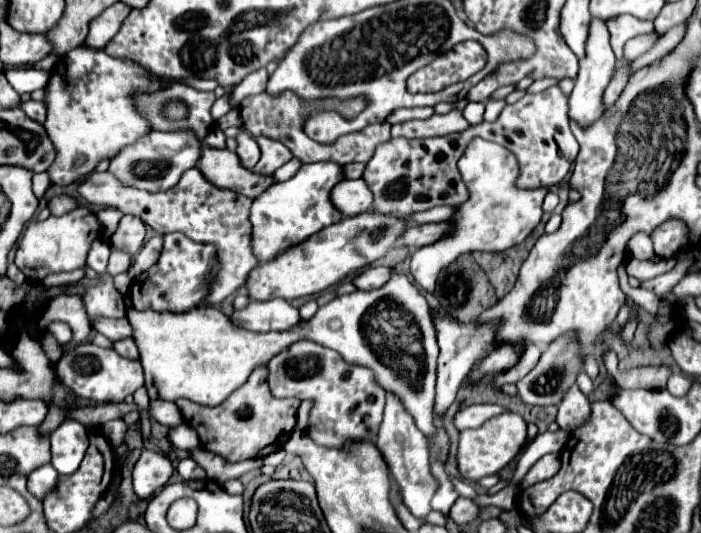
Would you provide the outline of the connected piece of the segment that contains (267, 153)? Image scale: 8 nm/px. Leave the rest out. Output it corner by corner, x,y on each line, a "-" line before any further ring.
257,137
257,143
261,147
261,159
253,171
259,175
273,175
275,169
285,165
293,157
291,151
281,141
269,137

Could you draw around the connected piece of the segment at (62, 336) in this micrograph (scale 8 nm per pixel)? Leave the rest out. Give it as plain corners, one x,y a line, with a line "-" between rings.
51,323
51,325
47,327
47,331
51,331
51,333
55,335
55,339
57,339
61,345
69,343
72,339
72,331
65,323

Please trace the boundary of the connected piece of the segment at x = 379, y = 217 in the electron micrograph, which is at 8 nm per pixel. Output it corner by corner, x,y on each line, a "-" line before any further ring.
365,211
355,217
345,217
343,221
323,229
323,233
315,233
311,241
305,241
303,245
295,245
295,249
287,249
283,257
277,257
267,265
257,265
247,281
249,297
259,301
283,297
291,301
291,299
321,293
327,287
343,281
347,275
365,269
377,259
385,257
393,247
399,245
401,235
409,227
411,225
403,217
383,215
377,211

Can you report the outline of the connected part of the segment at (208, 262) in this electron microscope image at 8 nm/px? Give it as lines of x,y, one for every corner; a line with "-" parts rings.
169,233
163,237
163,251
157,263
147,269
141,277
131,283
129,295
133,307
137,311
171,311
171,313
185,313
203,301
203,293
207,293
207,285
211,277
215,277
215,247
213,245
197,245
183,233

